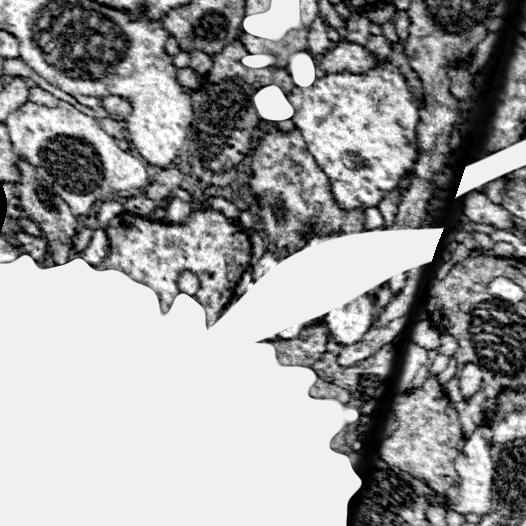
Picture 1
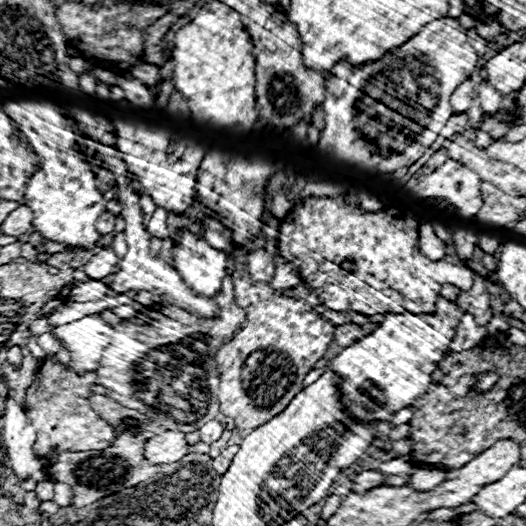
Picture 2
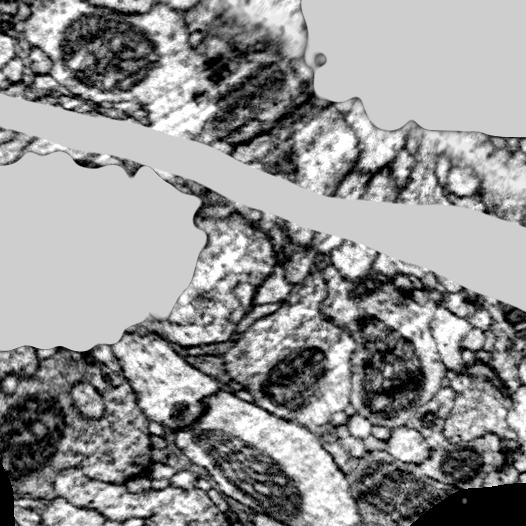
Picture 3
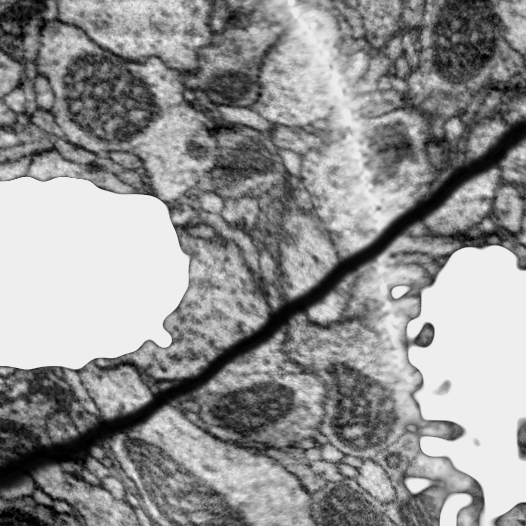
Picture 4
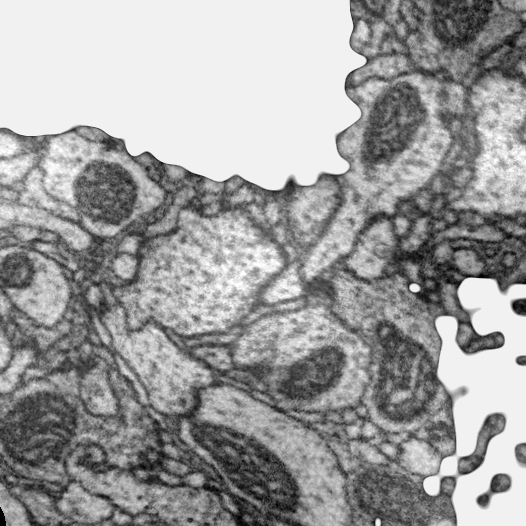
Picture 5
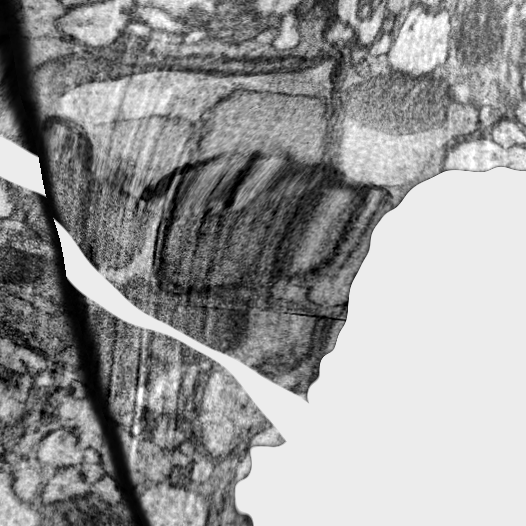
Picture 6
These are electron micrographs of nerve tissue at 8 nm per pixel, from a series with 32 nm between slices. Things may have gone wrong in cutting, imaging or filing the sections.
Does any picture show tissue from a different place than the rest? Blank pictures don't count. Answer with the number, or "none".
6

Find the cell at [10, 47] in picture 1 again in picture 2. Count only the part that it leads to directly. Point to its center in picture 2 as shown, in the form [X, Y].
[461, 98]

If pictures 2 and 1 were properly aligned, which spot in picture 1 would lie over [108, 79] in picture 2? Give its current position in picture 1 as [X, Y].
[378, 14]

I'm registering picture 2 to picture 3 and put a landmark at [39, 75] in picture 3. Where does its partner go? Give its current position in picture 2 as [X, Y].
[463, 111]

